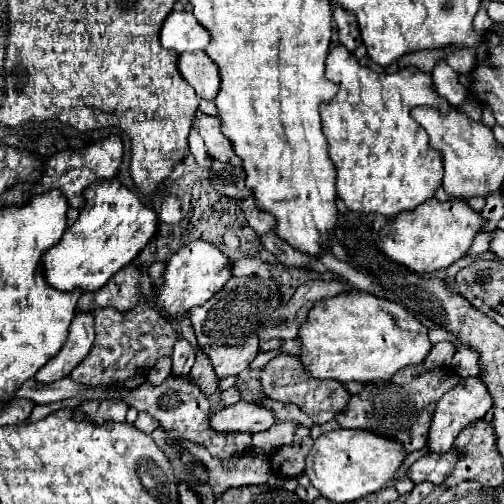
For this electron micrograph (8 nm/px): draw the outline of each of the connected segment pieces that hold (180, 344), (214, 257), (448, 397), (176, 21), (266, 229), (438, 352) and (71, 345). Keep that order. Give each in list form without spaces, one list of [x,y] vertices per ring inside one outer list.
[[[182,337],[176,341],[174,345],[174,353],[172,353],[172,377],[184,377],[190,373],[190,367],[194,365],[194,349],[188,341],[184,341]]]
[[[202,239],[192,241],[188,245],[184,245],[180,251],[176,251],[170,261],[166,263],[166,271],[164,271],[164,283],[156,289],[154,295],[154,303],[158,309],[162,309],[162,313],[166,311],[166,315],[170,319],[180,319],[184,317],[192,307],[196,305],[204,305],[214,293],[218,293],[224,283],[230,279],[230,261],[228,257],[214,247],[212,243],[206,243]]]
[[[468,377],[462,379],[460,385],[456,385],[454,389],[450,389],[436,405],[434,415],[432,415],[432,423],[430,423],[430,431],[428,431],[428,453],[446,453],[450,451],[454,439],[458,437],[460,429],[464,429],[464,425],[472,425],[472,421],[480,421],[492,407],[492,395],[488,393],[486,385],[478,379],[478,377]]]
[[[174,9],[162,23],[160,43],[162,47],[172,49],[176,53],[198,51],[206,49],[206,45],[210,43],[210,35],[204,27],[198,25],[192,11]]]
[[[246,197],[246,199],[242,199],[238,205],[240,205],[240,209],[242,209],[244,217],[246,217],[248,227],[252,227],[258,235],[264,235],[264,233],[270,233],[270,231],[272,231],[272,225],[276,223],[274,217],[268,215],[268,213],[264,213],[264,211],[260,211],[260,209],[256,207],[254,197]]]
[[[440,341],[440,343],[436,343],[436,345],[432,347],[432,351],[428,353],[428,357],[424,359],[424,365],[426,365],[428,369],[450,365],[454,351],[456,351],[456,347],[454,347],[452,341]]]
[[[78,313],[72,319],[70,335],[68,335],[62,351],[52,361],[48,361],[36,373],[34,379],[48,385],[52,381],[62,379],[64,375],[68,377],[72,373],[72,369],[80,361],[84,361],[84,357],[90,353],[92,341],[94,341],[94,317],[92,317],[92,313]]]

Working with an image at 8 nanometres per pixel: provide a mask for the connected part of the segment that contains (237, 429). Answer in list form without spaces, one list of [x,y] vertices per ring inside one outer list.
[[[238,401],[236,405],[212,413],[210,423],[218,433],[256,433],[274,425],[274,413],[254,401]]]

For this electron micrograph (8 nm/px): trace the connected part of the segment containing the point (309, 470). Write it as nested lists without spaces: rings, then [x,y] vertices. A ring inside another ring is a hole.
[[[336,429],[322,433],[314,441],[310,457],[306,459],[306,475],[324,499],[332,503],[350,503],[386,487],[404,457],[406,451],[396,441],[388,441],[368,431]]]

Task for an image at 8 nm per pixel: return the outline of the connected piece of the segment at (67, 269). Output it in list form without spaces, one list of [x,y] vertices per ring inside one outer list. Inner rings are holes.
[[[96,181],[84,191],[84,211],[62,239],[42,255],[44,279],[58,291],[92,293],[102,289],[122,267],[130,265],[156,235],[158,217],[120,181]]]

